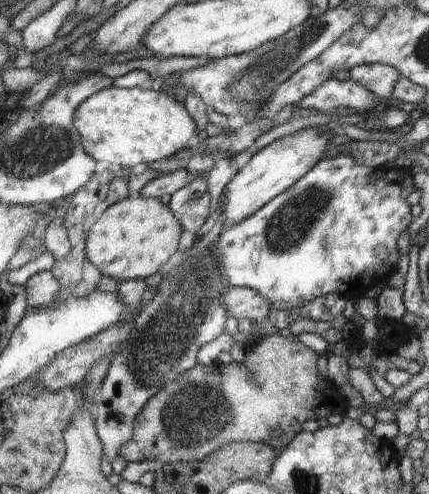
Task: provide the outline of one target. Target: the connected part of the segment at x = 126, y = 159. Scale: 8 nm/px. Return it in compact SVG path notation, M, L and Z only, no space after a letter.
M104 88L87 98L75 111L75 125L79 130L83 146L95 162L108 162L113 168L127 167L128 170L140 162L153 164L168 158L180 150L197 135L197 122L188 110L176 99L154 89L143 88Z

